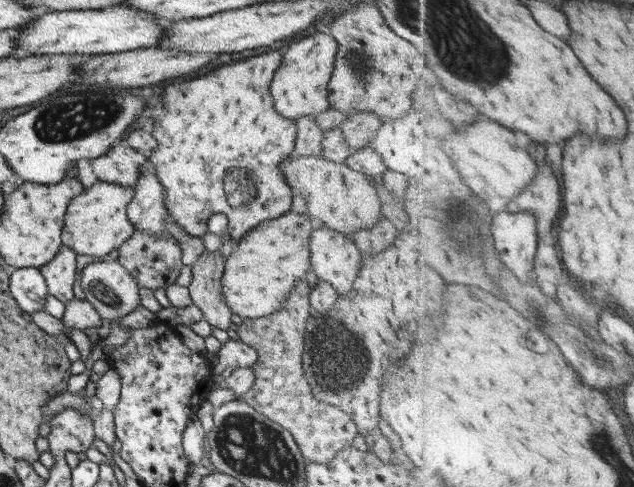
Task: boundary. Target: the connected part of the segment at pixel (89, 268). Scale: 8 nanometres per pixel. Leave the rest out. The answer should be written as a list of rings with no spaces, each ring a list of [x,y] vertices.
[[[95,260],[81,270],[79,278],[85,298],[103,320],[124,317],[140,305],[140,286],[131,273],[117,260]]]

